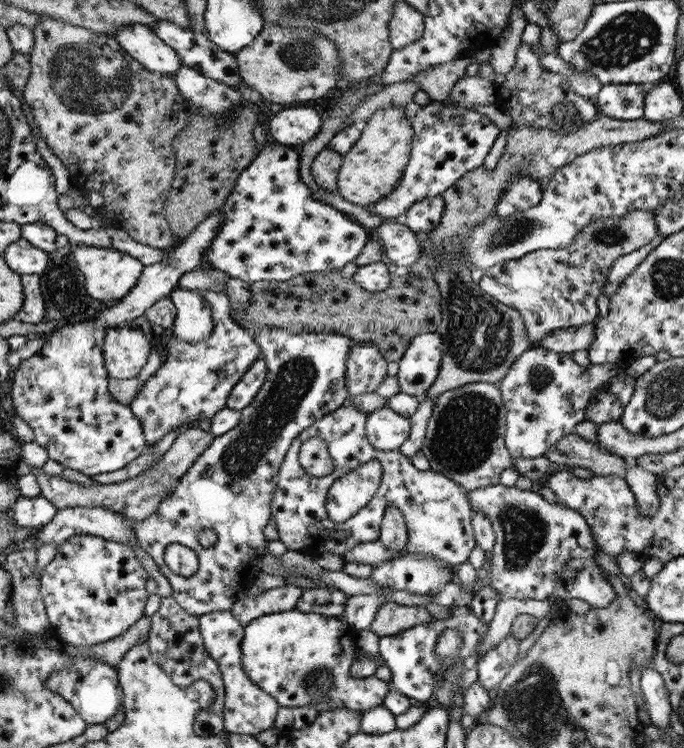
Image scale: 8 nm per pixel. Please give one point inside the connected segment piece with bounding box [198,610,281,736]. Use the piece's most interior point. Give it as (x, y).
(249, 710)

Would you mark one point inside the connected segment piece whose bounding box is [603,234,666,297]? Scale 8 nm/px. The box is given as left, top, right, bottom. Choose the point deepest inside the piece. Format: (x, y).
(622, 267)

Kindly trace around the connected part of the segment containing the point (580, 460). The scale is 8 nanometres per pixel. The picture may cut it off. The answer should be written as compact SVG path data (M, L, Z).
M576 433L564 436L543 456L560 465L586 468L594 472L594 476L616 474L625 477L625 470L632 462L602 450Z

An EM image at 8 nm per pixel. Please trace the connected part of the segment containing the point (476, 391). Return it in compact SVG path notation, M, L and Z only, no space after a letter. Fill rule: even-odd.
M471 382L443 392L428 419L421 446L430 469L454 480L466 492L499 484L504 470L516 470L505 445L506 417L498 384Z

